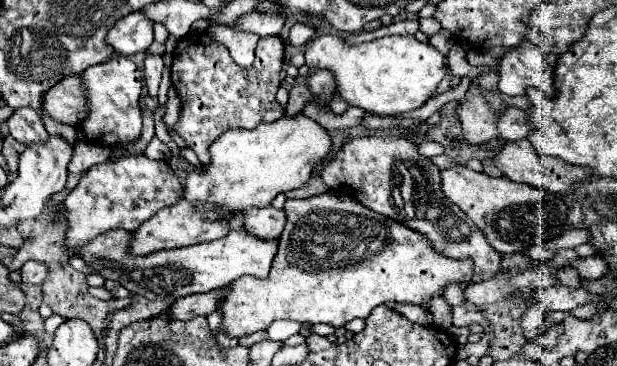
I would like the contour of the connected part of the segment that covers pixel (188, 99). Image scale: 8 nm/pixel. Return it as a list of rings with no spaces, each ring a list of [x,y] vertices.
[[[190,32],[174,48],[172,84],[182,100],[182,116],[174,130],[208,164],[210,144],[230,128],[256,128],[260,122],[278,120],[284,108],[276,102],[280,70],[284,62],[284,40],[280,36],[260,38],[256,60],[250,68],[240,68],[224,44],[214,42],[208,32]]]

